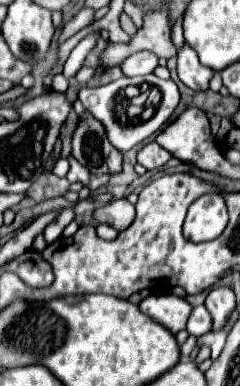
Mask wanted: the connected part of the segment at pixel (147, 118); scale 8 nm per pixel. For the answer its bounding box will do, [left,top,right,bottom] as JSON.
[78,73,180,153]

